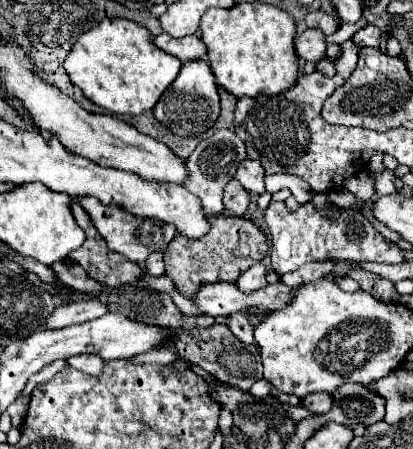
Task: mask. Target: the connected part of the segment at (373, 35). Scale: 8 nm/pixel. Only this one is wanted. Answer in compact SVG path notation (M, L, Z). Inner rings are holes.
M367 23L365 27L361 27L361 29L351 37L351 41L353 41L357 47L365 47L365 45L377 47L377 45L379 45L379 39L381 39L381 31L379 31L375 25L371 25L371 23Z

